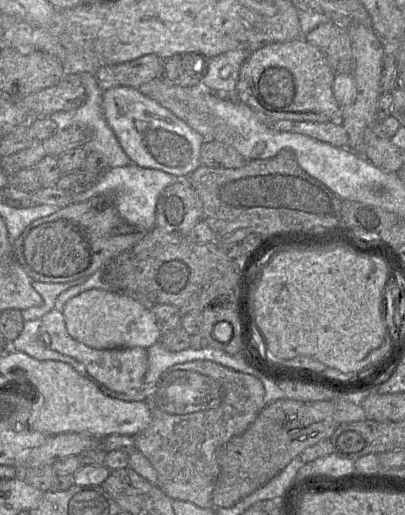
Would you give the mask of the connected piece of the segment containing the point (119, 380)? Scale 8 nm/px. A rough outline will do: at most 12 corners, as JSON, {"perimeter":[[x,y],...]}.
{"perimeter":[[63,312],[41,318],[50,347],[114,392],[141,385],[142,347],[91,348],[70,336]]}

